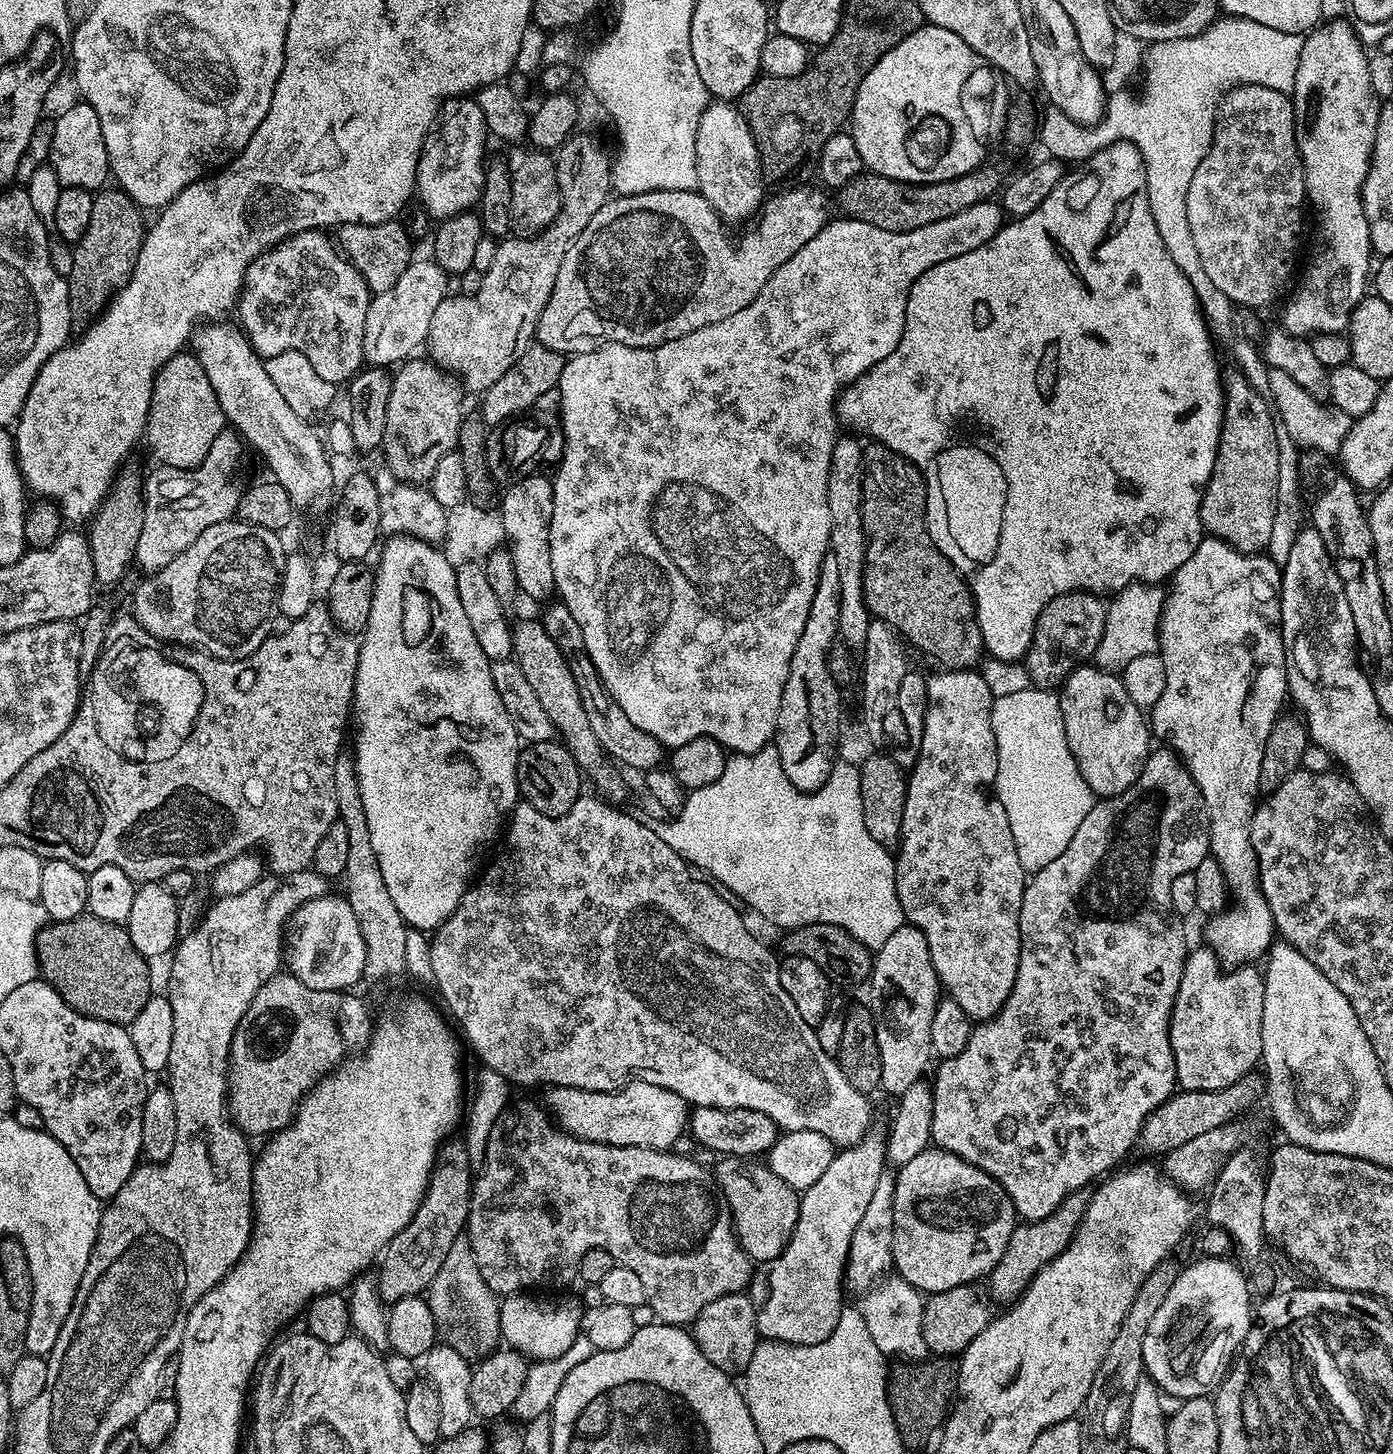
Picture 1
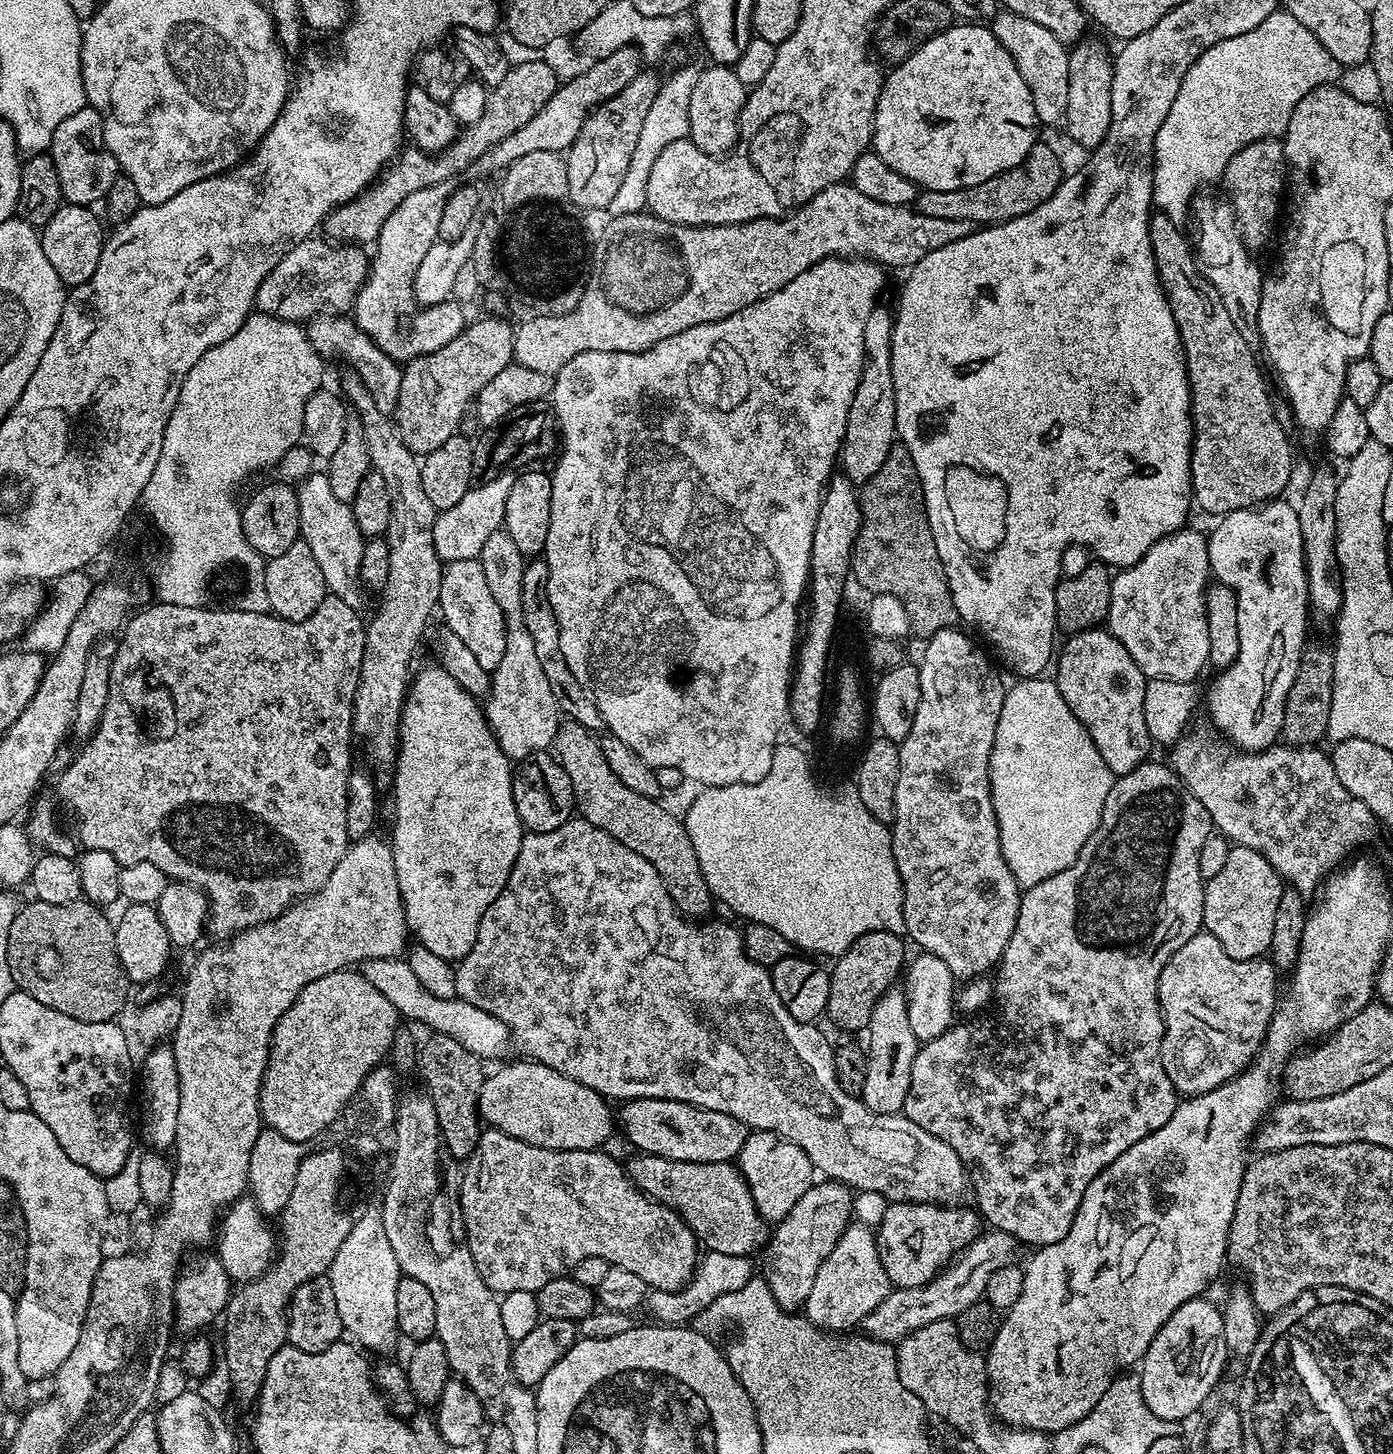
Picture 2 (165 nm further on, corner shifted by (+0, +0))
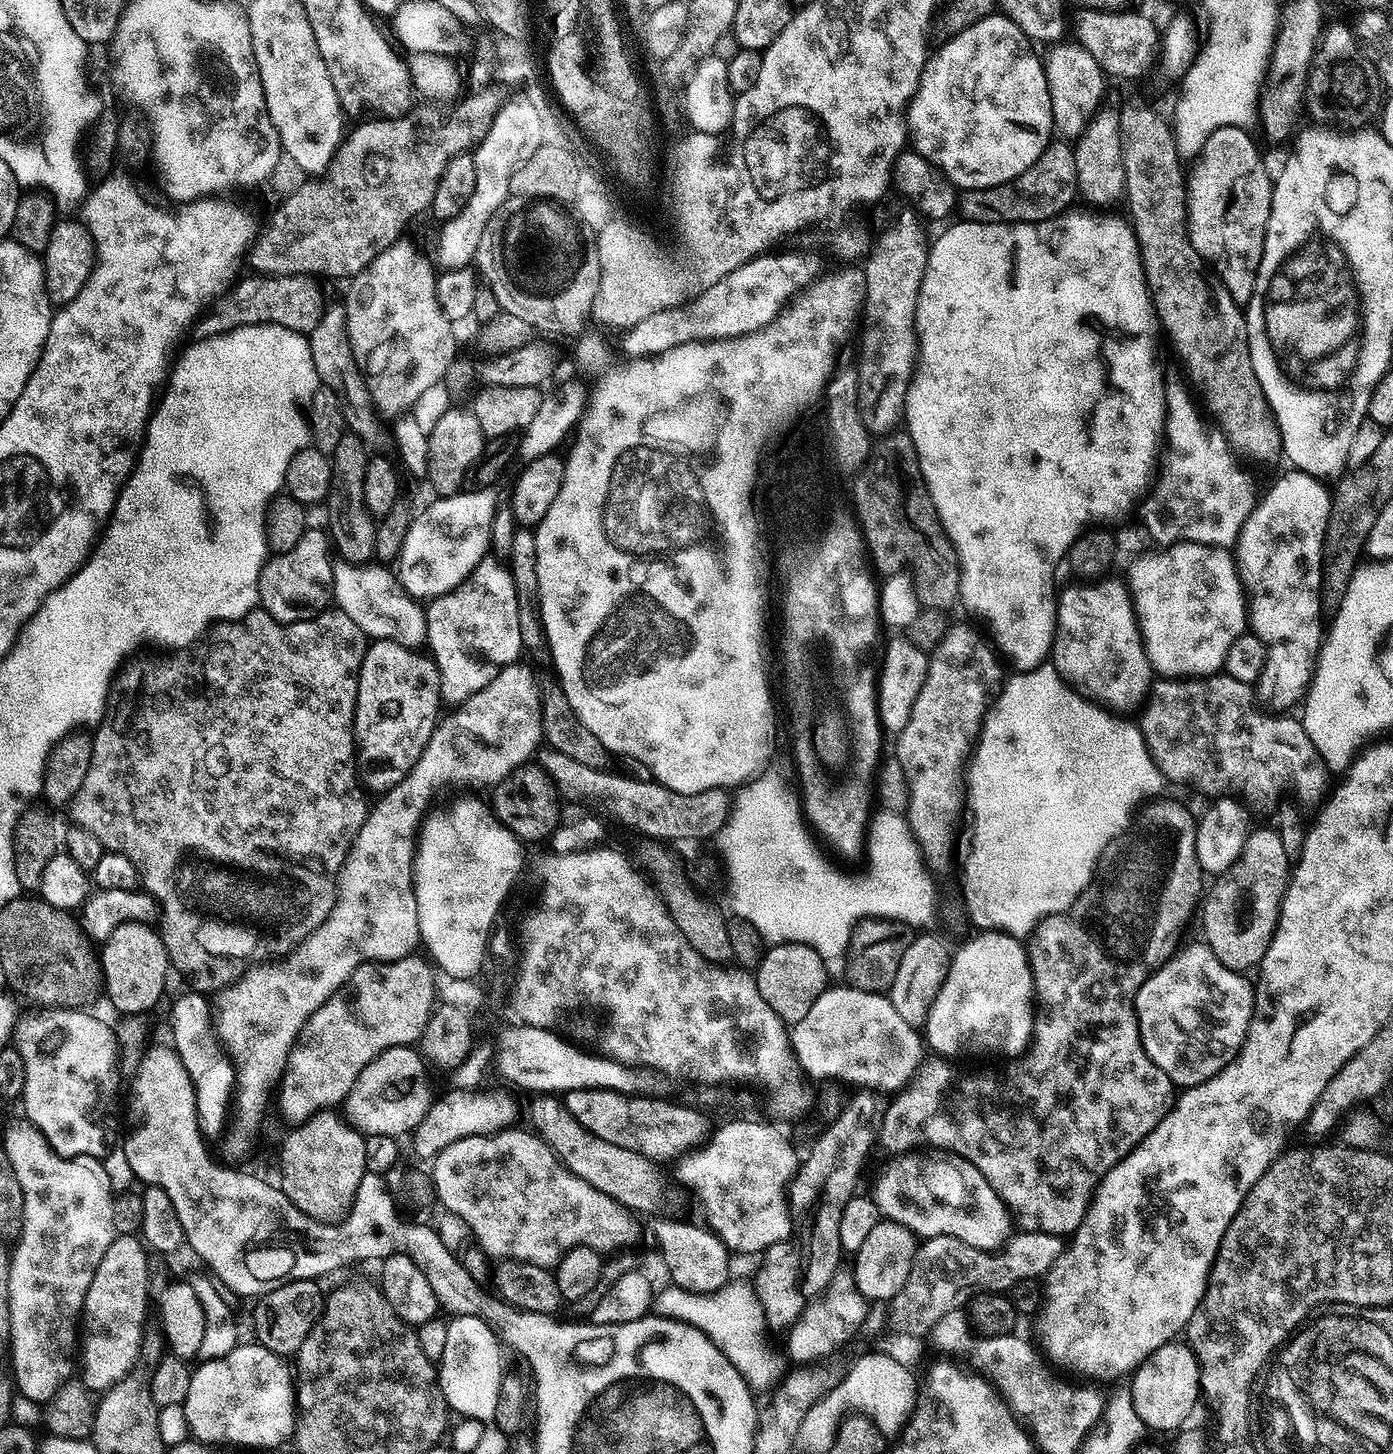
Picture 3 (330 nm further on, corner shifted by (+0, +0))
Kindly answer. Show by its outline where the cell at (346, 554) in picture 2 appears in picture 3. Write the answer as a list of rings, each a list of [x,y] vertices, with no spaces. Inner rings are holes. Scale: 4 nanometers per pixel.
[[[337,561],[332,569],[332,594],[337,609],[354,618],[365,637],[401,640],[409,646],[425,643],[428,635],[424,621],[425,609],[404,592],[391,567],[376,562],[350,564],[347,561]]]

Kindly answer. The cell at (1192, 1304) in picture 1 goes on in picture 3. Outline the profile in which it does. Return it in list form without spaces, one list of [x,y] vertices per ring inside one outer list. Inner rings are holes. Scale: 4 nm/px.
[[[1184,1342],[1164,1344],[1154,1350],[1154,1354],[1150,1354],[1131,1373],[1130,1380],[1134,1410],[1138,1410],[1138,1418],[1142,1418],[1148,1430],[1179,1429],[1185,1423],[1183,1420],[1191,1414],[1196,1399],[1199,1401],[1202,1396],[1199,1368],[1192,1349]]]

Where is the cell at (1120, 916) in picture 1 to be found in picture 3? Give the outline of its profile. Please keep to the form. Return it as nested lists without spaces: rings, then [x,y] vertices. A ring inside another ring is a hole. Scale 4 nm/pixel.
[[[1166,800],[1162,804],[1156,803],[1160,802],[1152,802],[1147,805],[1149,808],[1144,814],[1144,821],[1141,822],[1140,829],[1136,833],[1133,831],[1119,845],[1121,848],[1117,850],[1116,857],[1112,860],[1112,872],[1105,874],[1104,881],[1101,884],[1096,882],[1089,886],[1068,911],[1059,912],[1040,921],[1031,936],[1027,937],[1026,947],[1028,961],[1032,967],[1034,1000],[1038,1005],[1032,1025],[1032,1042],[1028,1045],[1028,1051],[1023,1056],[1015,1057],[1009,1063],[1012,1065],[1005,1070],[1004,1076],[991,1076],[988,1072],[982,1073],[981,1076],[963,1076],[962,1073],[955,1072],[948,1065],[951,1063],[947,1059],[925,1059],[911,1082],[908,1083],[908,1087],[901,1088],[889,1099],[892,1101],[886,1104],[880,1117],[879,1147],[884,1147],[888,1152],[896,1152],[892,1154],[908,1154],[913,1150],[924,1150],[920,1148],[929,1144],[932,1147],[929,1149],[939,1150],[944,1154],[955,1154],[964,1160],[969,1160],[983,1174],[986,1182],[990,1182],[990,1186],[994,1186],[994,1190],[1008,1205],[1015,1223],[1023,1231],[1050,1232],[1059,1237],[1075,1232],[1090,1206],[1092,1193],[1099,1186],[1101,1178],[1119,1160],[1126,1158],[1135,1148],[1140,1147],[1140,1144],[1150,1134],[1150,1130],[1154,1130],[1154,1126],[1158,1126],[1158,1122],[1162,1122],[1162,1118],[1166,1118],[1166,1114],[1171,1110],[1178,1095],[1172,1080],[1165,1072],[1158,1070],[1158,1066],[1154,1066],[1150,1054],[1146,1054],[1146,1050],[1142,1046],[1134,1005],[1136,992],[1142,986],[1142,982],[1146,982],[1146,978],[1150,978],[1153,972],[1157,972],[1167,960],[1172,959],[1177,951],[1176,942],[1180,938],[1179,934],[1184,926],[1184,919],[1187,918],[1188,911],[1191,910],[1195,902],[1197,905],[1202,889],[1205,887],[1203,880],[1205,877],[1202,875],[1202,869],[1196,857],[1197,817],[1191,816],[1176,800]]]

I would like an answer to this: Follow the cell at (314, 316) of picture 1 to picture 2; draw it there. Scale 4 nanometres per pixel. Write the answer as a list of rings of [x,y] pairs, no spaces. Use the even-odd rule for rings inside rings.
[[[321,314],[307,321],[308,340],[314,346],[317,357],[329,358],[337,356],[351,371],[362,378],[366,390],[374,398],[374,406],[382,410],[384,416],[392,416],[398,406],[398,392],[402,383],[402,368],[373,342],[367,334],[357,326],[355,319],[348,314]]]

